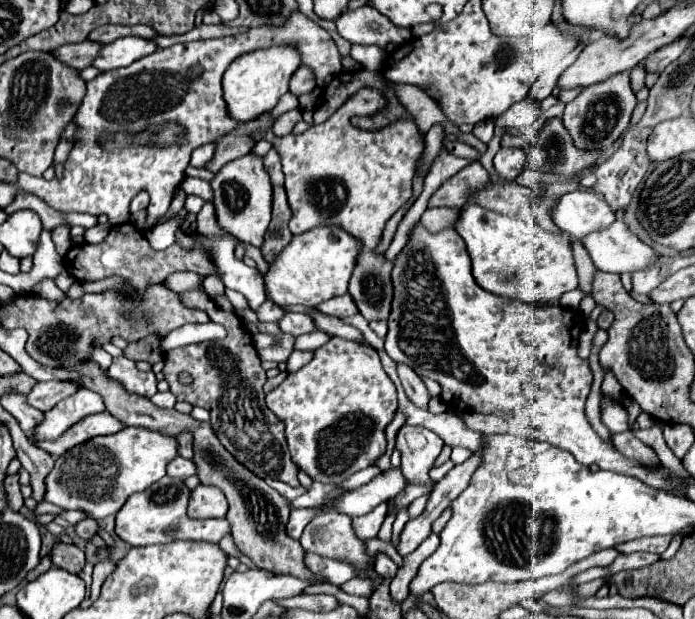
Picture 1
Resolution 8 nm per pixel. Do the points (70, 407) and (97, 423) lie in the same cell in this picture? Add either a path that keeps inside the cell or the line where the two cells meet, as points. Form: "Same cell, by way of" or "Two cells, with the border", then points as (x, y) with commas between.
Two cells, with the border (38, 446), (41, 442), (57, 441), (60, 435), (64, 434), (64, 431), (70, 430), (83, 418), (106, 411)

